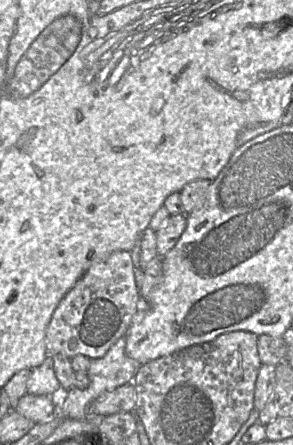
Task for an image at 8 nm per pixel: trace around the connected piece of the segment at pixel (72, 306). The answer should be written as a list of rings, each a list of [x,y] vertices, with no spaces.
[[[113,252],[106,259],[93,264],[60,301],[46,330],[48,355],[62,354],[69,359],[77,355],[83,355],[89,359],[104,357],[121,337],[126,336],[140,306],[141,298],[135,282],[130,252]]]

